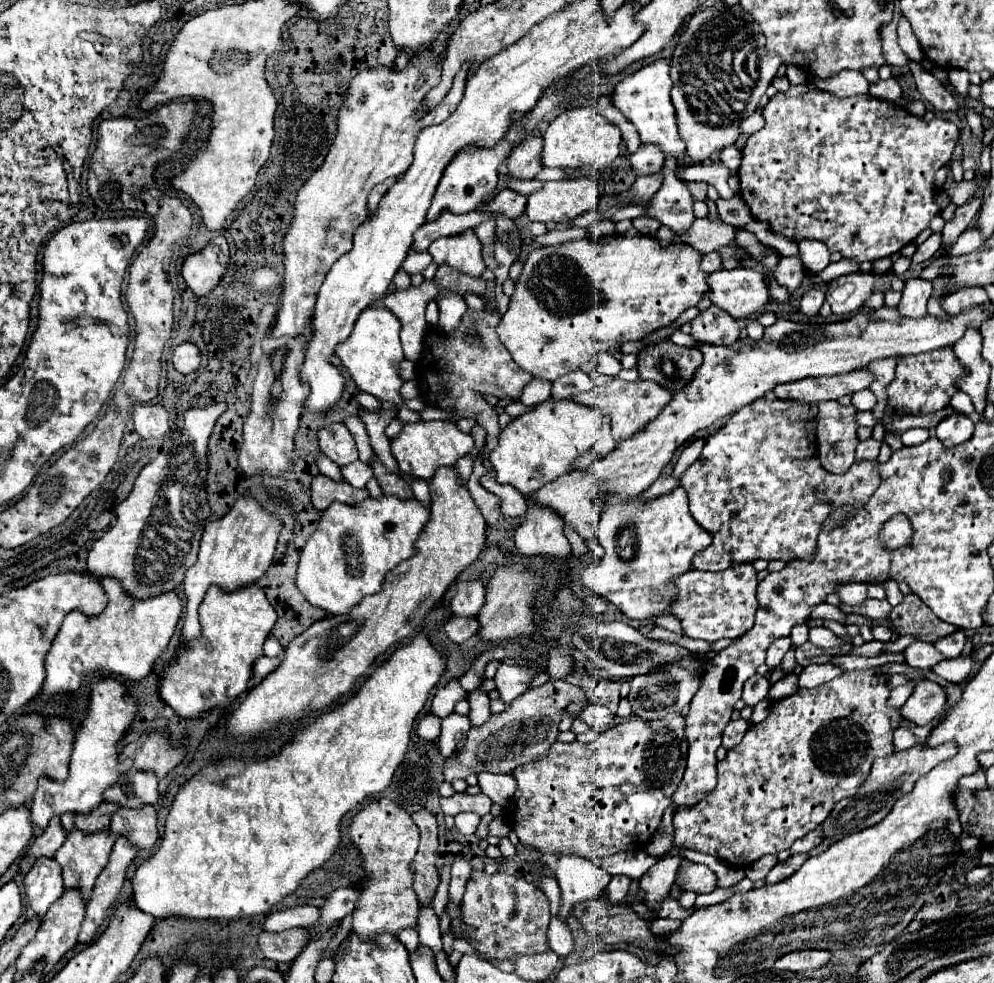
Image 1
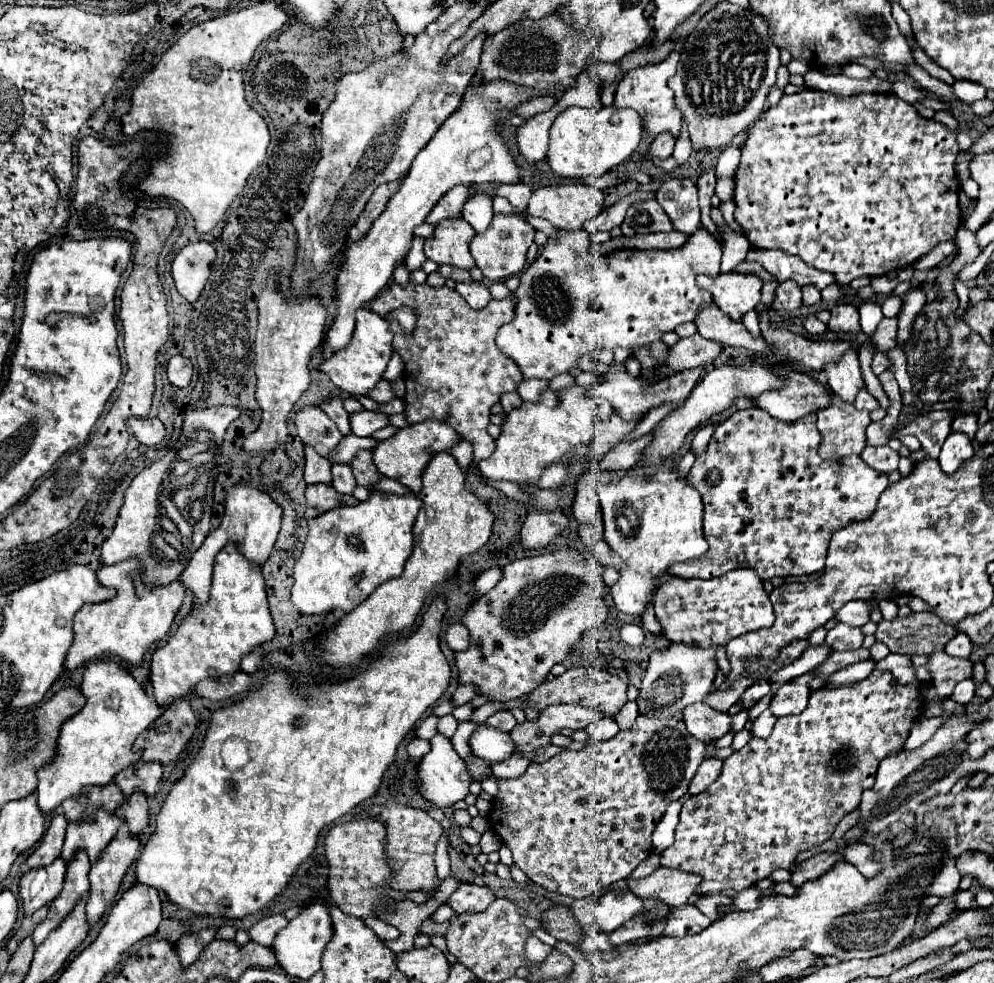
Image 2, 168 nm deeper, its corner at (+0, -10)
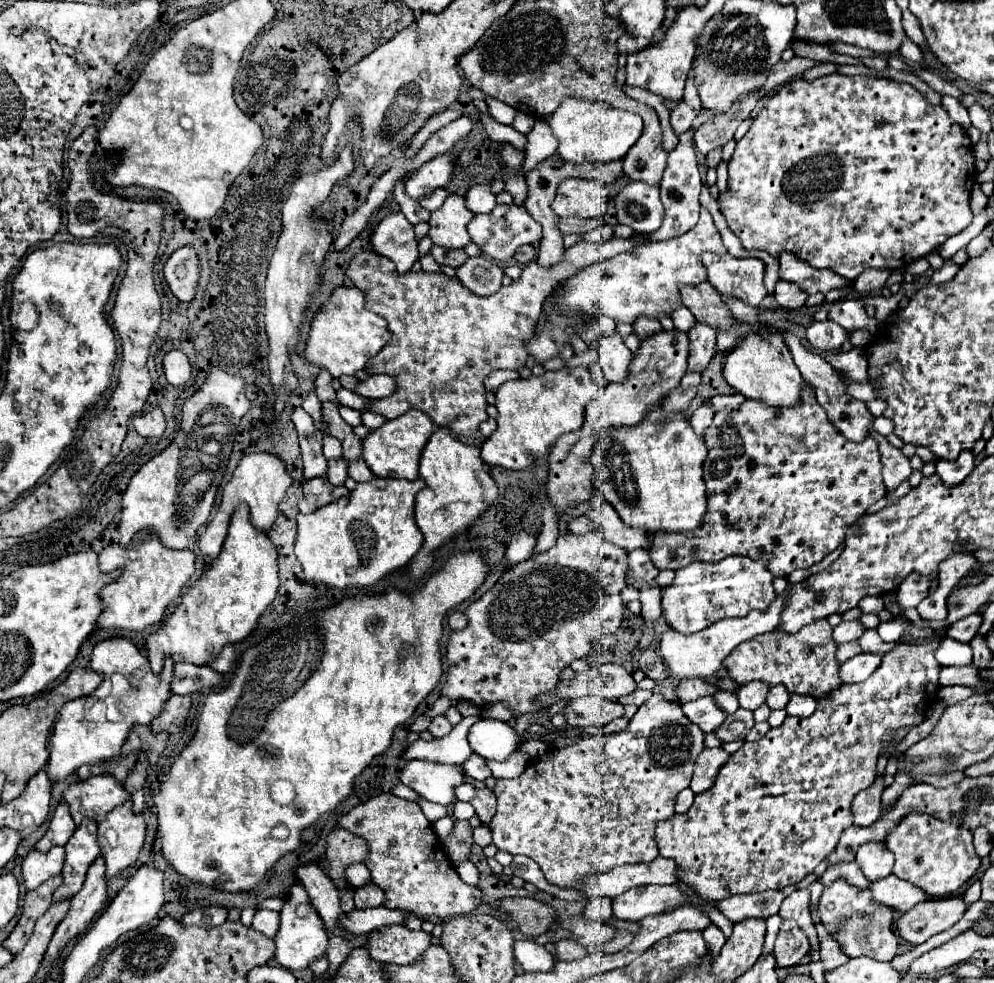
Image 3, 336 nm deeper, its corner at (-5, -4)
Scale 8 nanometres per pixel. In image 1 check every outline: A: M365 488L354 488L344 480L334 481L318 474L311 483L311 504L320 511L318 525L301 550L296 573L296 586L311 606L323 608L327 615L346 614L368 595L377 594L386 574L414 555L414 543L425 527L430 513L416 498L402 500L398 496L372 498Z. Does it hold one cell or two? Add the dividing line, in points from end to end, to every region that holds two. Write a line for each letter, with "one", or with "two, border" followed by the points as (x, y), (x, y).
A: two, border (369, 497), (355, 504), (336, 500), (320, 511)

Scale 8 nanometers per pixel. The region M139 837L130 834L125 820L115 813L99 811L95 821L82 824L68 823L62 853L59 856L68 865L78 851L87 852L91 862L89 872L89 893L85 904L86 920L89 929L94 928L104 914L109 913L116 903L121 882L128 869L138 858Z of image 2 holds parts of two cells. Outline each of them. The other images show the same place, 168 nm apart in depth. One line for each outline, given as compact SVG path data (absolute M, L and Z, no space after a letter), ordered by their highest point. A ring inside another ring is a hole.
M99 811L95 821L82 824L68 823L62 853L59 856L68 865L78 851L87 852L91 865L98 862L106 847L117 836L125 820L115 813Z
M124 824L121 829L118 829L117 836L106 847L98 862L91 865L89 872L89 893L85 904L86 920L89 929L94 928L100 922L102 916L109 913L109 910L116 903L116 896L121 882L125 875L127 875L127 871L131 868L132 863L135 863L138 858L140 843L139 837L130 834L129 828Z

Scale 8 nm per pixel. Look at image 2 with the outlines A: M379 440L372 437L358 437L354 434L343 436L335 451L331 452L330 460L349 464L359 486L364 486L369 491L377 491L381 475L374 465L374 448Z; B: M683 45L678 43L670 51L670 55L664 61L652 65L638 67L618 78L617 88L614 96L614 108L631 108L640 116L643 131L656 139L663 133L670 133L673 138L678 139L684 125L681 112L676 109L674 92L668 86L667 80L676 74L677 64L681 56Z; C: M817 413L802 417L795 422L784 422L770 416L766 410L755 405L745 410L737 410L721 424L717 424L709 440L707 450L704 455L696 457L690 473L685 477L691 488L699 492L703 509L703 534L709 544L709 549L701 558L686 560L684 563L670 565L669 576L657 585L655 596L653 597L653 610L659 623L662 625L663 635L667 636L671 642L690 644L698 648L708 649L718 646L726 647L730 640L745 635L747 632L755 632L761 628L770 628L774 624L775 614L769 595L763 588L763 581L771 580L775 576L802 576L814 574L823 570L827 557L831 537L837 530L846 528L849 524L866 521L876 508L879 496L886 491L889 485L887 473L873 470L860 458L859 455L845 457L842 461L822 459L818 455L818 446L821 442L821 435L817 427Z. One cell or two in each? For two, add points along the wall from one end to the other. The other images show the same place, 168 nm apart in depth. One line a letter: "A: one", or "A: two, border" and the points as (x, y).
A: two, border (372, 451), (370, 449), (361, 449), (350, 460), (349, 465)
B: one
C: two, border (669, 576), (672, 574), (687, 578), (711, 578), (730, 569), (748, 567), (763, 580)

